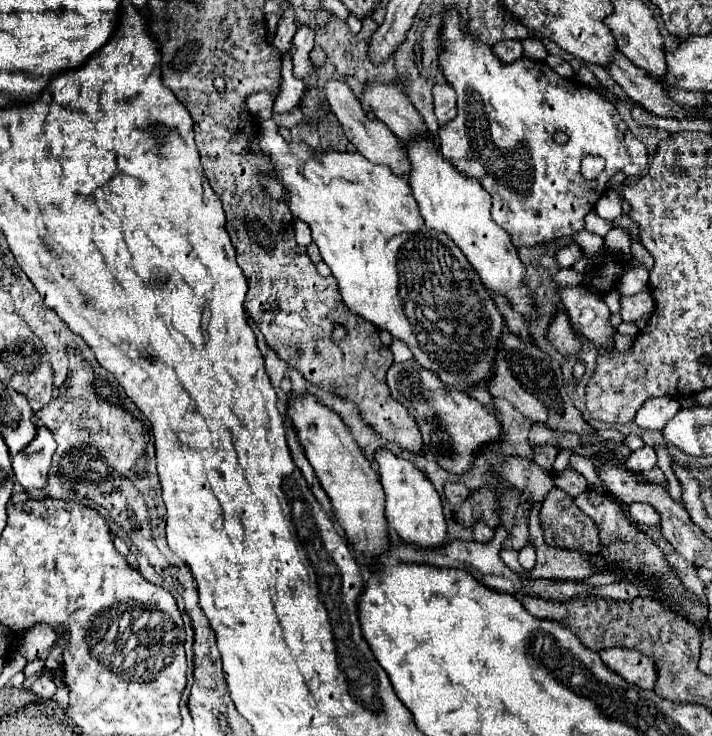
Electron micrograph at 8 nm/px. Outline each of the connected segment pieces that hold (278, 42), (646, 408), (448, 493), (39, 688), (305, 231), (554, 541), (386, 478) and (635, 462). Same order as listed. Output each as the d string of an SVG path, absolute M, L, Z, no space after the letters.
M288 8L278 24L278 30L276 30L276 36L272 40L272 44L280 50L280 54L286 54L290 52L290 46L292 46L292 38L294 38L294 32L296 32L296 24L294 24L294 16L292 16L292 8Z
M670 396L650 398L636 413L634 422L641 428L661 431L676 412L680 410L680 402Z
M448 482L444 486L444 496L452 506L456 506L456 504L462 504L470 496L470 490L460 482Z
M42 676L42 678L38 678L38 680L34 682L34 686L32 686L32 692L34 692L36 696L44 698L44 700L50 700L50 698L54 696L54 692L56 692L56 684L52 682L52 678L48 678L48 676Z
M296 220L294 222L294 230L296 230L296 242L302 244L302 246L308 246L312 242L310 238L310 228L302 222L302 220Z
M552 488L550 494L546 496L542 508L540 508L540 524L542 524L542 530L544 530L544 542L548 546L556 546L556 548L566 548L566 550L582 550L586 554L592 554L596 556L600 550L602 550L602 544L600 544L600 530L598 526L594 524L592 518L588 518L576 504L574 500L558 490L558 488Z
M378 450L376 460L386 492L386 518L390 528L400 536L400 540L418 544L418 548L438 548L438 544L446 544L448 530L442 514L442 502L432 482L418 468L414 468L410 460L398 458L388 450Z
M644 446L642 450L632 452L632 456L626 460L626 466L636 472L648 472L656 466L656 452L652 446Z

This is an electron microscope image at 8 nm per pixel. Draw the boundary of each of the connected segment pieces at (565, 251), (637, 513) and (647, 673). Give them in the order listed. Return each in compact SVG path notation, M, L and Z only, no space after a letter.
M572 244L572 246L568 246L568 248L562 248L562 250L556 254L558 264L564 266L564 268L576 264L580 258L584 258L584 252L582 252L582 248L576 246L576 244Z
M634 502L634 504L630 504L630 514L642 526L656 526L656 524L660 524L660 514L650 504Z
M608 648L600 650L602 660L610 670L614 670L618 676L628 680L630 684L636 684L638 688L652 690L656 684L656 664L654 660L642 656L642 652L628 650L628 648Z

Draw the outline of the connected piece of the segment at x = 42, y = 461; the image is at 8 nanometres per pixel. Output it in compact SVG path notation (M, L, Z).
M38 426L34 442L26 446L20 454L12 456L14 478L26 492L38 492L48 484L48 470L54 452L56 442L52 432L44 426Z

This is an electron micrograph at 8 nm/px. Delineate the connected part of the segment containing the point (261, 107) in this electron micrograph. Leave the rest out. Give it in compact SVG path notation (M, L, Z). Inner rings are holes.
M258 92L252 94L248 100L248 110L254 112L254 116L258 116L260 120L268 120L272 116L272 104L274 104L274 96L270 96L270 92Z

